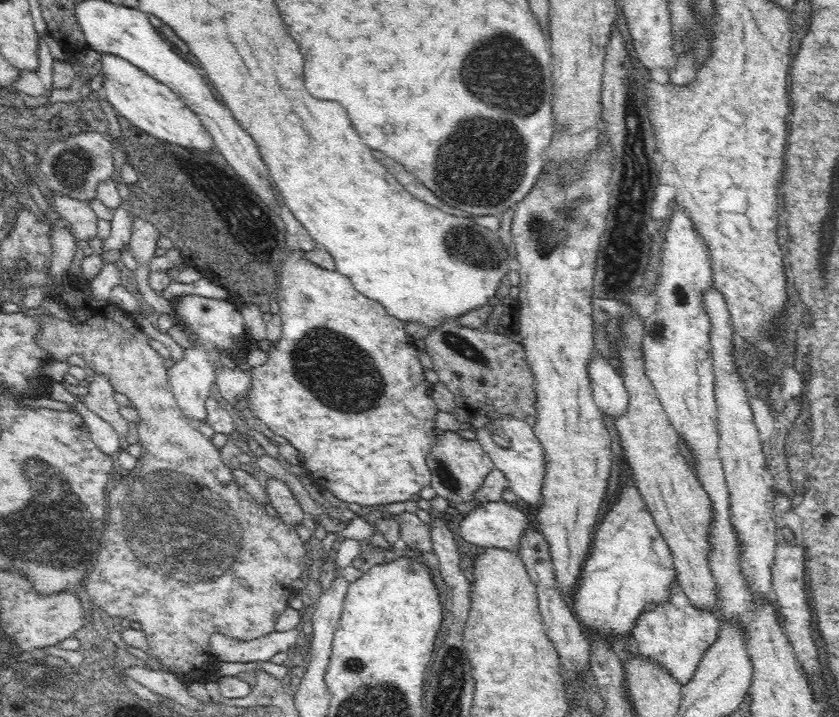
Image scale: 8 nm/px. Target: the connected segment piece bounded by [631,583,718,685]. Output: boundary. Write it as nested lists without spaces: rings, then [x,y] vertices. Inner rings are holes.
[[[678,583],[672,584],[669,598],[664,604],[653,604],[637,618],[631,634],[638,640],[638,650],[645,660],[659,664],[669,672],[676,683],[686,685],[692,680],[701,654],[715,641],[718,629],[718,613],[714,611],[696,611],[687,600],[686,594]]]

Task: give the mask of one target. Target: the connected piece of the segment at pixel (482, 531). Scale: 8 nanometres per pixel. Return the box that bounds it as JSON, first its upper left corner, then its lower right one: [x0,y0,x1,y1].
[459,501,529,551]

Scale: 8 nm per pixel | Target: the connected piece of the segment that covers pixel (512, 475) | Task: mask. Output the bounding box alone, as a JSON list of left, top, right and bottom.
[476,418,545,504]

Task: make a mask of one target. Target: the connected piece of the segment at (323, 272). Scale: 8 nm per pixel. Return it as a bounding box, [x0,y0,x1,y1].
[245,248,439,506]

